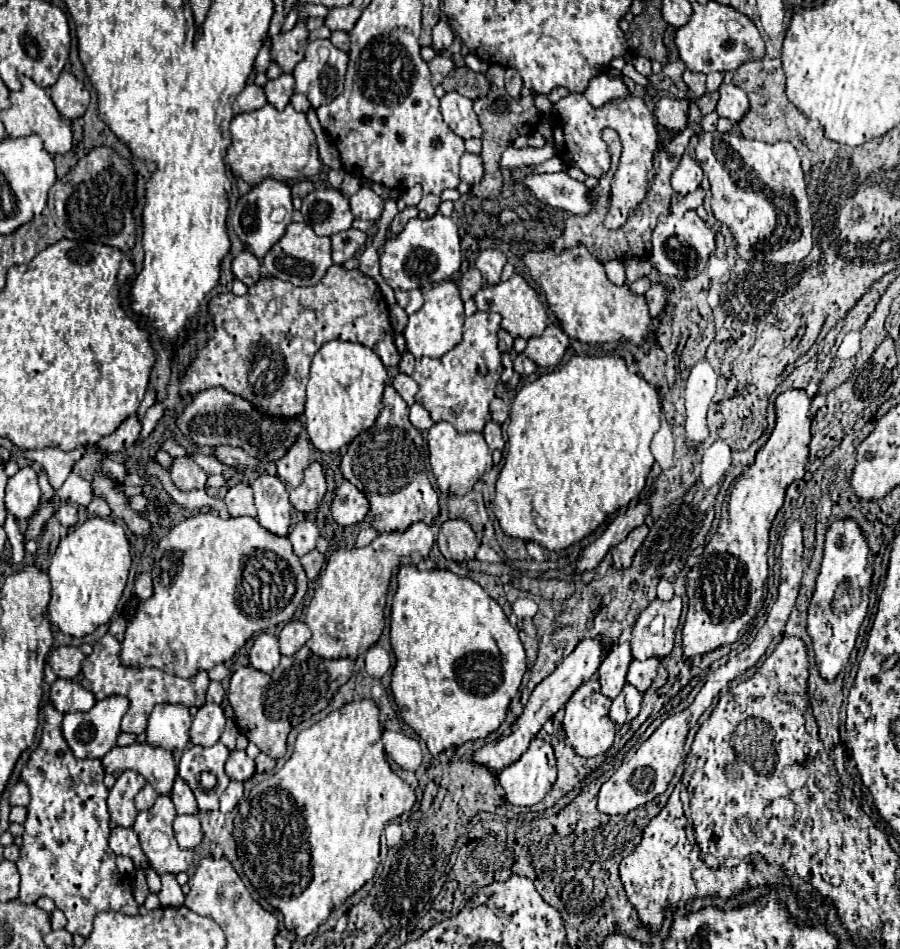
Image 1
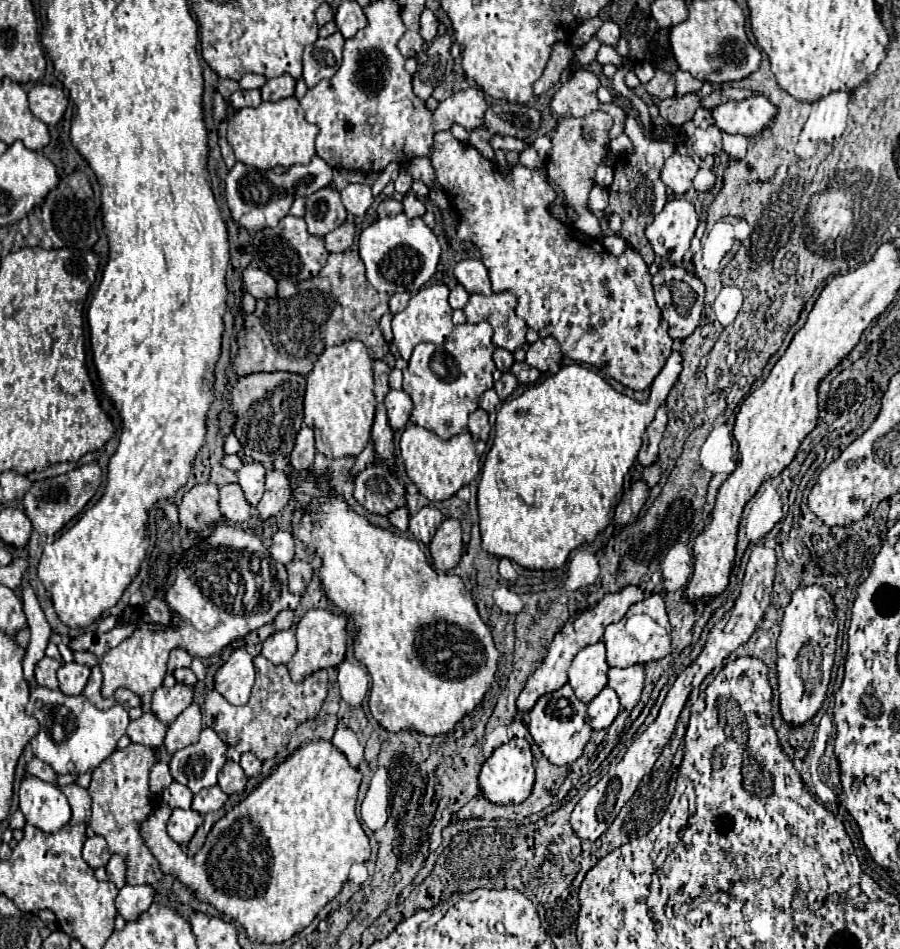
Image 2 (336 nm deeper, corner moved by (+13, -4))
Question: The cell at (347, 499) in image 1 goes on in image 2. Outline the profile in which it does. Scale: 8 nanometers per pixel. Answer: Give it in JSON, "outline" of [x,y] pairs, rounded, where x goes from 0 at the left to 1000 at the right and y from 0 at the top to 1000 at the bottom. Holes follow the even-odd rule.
{"outline":[[[414,489],[394,504],[394,525],[406,537],[430,544],[443,533],[450,533],[450,514],[430,491]]]}

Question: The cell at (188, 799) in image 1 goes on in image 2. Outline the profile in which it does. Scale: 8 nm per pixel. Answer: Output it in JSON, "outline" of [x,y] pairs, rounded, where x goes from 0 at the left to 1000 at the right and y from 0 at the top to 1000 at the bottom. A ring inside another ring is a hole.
{"outline":[[[192,824],[188,830],[181,832],[181,841],[179,841],[188,851],[212,851],[212,843],[214,843],[214,835],[199,826],[199,824]]]}

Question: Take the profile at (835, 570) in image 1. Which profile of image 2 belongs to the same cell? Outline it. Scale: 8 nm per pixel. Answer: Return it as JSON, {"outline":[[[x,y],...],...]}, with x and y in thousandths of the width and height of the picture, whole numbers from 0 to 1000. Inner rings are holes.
{"outline":[[[894,617],[883,622],[877,639],[872,641],[863,672],[866,748],[870,759],[881,767],[899,761],[917,738],[928,689],[928,672],[928,636],[921,624],[912,617]]]}

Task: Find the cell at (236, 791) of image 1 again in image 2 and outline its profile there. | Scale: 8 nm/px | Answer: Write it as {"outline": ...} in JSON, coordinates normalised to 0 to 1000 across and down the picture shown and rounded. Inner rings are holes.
{"outline":[[[234,828],[234,830],[226,830],[221,837],[214,839],[212,851],[221,858],[230,858],[243,854],[250,845],[252,845],[252,837],[243,828]]]}

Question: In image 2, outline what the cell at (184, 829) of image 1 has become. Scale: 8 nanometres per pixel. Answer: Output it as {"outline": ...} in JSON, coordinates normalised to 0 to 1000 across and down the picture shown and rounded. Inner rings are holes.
{"outline":[[[194,851],[188,866],[186,866],[186,879],[197,889],[208,889],[223,868],[226,868],[226,860],[221,856]]]}

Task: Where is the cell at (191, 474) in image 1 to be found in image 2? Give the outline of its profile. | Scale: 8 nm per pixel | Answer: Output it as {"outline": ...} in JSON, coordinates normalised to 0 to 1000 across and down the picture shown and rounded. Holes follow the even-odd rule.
{"outline":[[[219,510],[210,518],[206,518],[203,529],[199,533],[201,554],[208,558],[226,561],[228,556],[248,550],[248,542],[243,540],[243,516],[239,510]]]}

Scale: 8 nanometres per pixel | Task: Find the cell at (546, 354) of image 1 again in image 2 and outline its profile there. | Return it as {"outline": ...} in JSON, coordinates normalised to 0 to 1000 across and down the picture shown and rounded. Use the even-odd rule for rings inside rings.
{"outline":[[[608,354],[603,358],[597,358],[594,362],[588,365],[586,369],[586,384],[597,388],[599,392],[608,392],[610,388],[610,381],[623,381],[623,369],[621,369],[621,362],[614,354]]]}

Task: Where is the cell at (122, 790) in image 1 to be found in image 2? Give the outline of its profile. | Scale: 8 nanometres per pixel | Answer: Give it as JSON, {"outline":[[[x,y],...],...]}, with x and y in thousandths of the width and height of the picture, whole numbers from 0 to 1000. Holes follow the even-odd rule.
{"outline":[[[146,782],[141,788],[128,790],[110,809],[106,809],[106,813],[101,816],[101,826],[97,830],[101,837],[101,856],[103,856],[99,870],[103,872],[106,879],[110,879],[119,885],[123,900],[132,900],[134,904],[139,904],[141,932],[172,932],[181,925],[177,908],[172,906],[172,902],[168,900],[168,896],[163,894],[163,889],[157,881],[157,866],[163,860],[168,860],[168,856],[170,856],[170,841],[166,835],[166,813],[168,813],[172,803],[174,803],[174,799],[172,799],[172,792],[168,788]]]}

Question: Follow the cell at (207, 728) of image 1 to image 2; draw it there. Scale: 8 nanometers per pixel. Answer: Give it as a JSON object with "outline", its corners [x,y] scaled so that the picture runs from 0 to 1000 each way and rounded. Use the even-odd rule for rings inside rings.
{"outline":[[[214,740],[212,744],[208,744],[197,757],[194,761],[190,761],[186,765],[186,773],[181,780],[181,786],[188,795],[217,784],[221,780],[221,771],[223,771],[226,763],[223,763],[223,748],[221,744]]]}

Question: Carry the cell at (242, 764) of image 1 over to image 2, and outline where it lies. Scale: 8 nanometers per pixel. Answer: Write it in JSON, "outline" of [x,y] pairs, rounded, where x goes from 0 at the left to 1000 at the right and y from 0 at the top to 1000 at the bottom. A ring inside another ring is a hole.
{"outline":[[[252,801],[252,805],[243,813],[243,828],[248,830],[248,835],[268,837],[272,832],[272,826],[274,826],[274,818],[270,809],[263,803]]]}

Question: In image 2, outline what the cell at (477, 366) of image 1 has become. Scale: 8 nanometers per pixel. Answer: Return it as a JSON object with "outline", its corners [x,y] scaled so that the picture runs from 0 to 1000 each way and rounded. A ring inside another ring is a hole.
{"outline":[[[512,341],[506,344],[494,362],[470,360],[459,369],[454,388],[448,392],[448,411],[459,421],[457,445],[474,451],[490,464],[519,453],[519,440],[532,430],[532,417],[548,409],[548,348],[546,341]]]}

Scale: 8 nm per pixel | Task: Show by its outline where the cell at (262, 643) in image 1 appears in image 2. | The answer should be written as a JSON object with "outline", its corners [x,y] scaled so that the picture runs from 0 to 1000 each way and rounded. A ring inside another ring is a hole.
{"outline":[[[272,683],[257,687],[257,693],[239,708],[239,727],[259,744],[270,744],[281,725],[281,691]]]}

